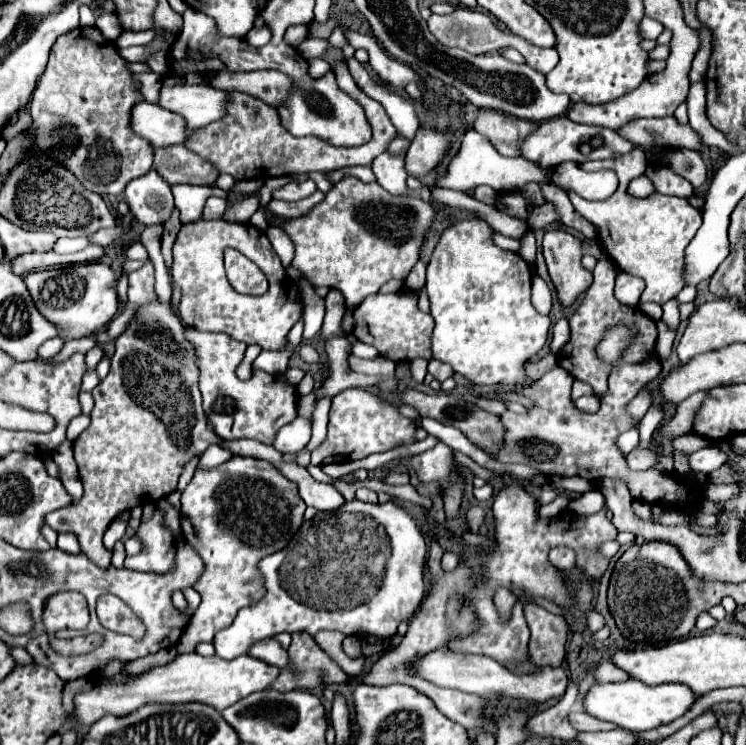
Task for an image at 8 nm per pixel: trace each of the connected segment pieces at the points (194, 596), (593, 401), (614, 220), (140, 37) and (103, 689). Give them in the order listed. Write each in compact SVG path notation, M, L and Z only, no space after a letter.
M189 588L182 590L182 593L184 594L188 602L188 608L184 610L183 613L186 614L186 617L188 619L191 619L195 610L198 608L199 604L201 603L201 596L197 591L191 590Z
M582 396L575 401L575 405L579 410L588 413L596 413L600 409L600 403L596 396Z
M636 148L636 150L632 150L632 154L624 154L614 160L582 162L578 166L586 172L592 172L598 168L614 170L620 180L618 190L602 202L584 200L574 192L568 192L568 196L570 196L570 202L574 204L574 208L598 228L600 240L602 240L604 250L610 256L610 260L622 272L638 276L646 282L646 290L642 292L640 304L644 304L644 302L664 304L664 302L672 300L684 288L684 278L682 278L684 250L690 244L690 240L694 238L694 234L698 232L698 228L702 226L702 212L692 208L686 198L678 198L678 196L664 196L658 192L654 192L646 198L630 196L628 184L630 184L630 180L634 180L636 176L640 176L644 172L644 162L646 162L646 154L642 148Z
M124 30L124 32L118 36L116 44L118 44L120 48L140 46L140 44L150 44L152 38L154 38L154 30L148 30L148 32L128 32L128 30Z
M178 654L166 666L152 668L150 672L136 676L126 684L102 684L102 686L94 686L88 692L78 694L74 700L78 712L70 714L70 720L72 726L88 728L104 714L126 714L146 702L206 702L214 706L218 712L222 712L224 708L238 702L240 696L246 698L252 692L266 690L278 678L278 674L280 672L274 670L274 666L256 660L252 656L222 660L216 656L204 658L200 654Z

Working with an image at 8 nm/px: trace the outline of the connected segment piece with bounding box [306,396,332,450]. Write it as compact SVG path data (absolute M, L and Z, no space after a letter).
M324 396L320 398L316 412L314 412L314 422L312 422L312 440L308 442L306 450L314 450L318 444L324 442L326 438L326 424L328 424L328 410L330 410L330 402L332 398Z

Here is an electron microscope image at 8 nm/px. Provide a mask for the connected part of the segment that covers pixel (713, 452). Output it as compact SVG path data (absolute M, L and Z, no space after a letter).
M708 446L708 448L702 448L694 454L690 454L692 472L710 474L710 472L718 470L720 466L724 466L726 462L728 462L728 454L722 452L718 446Z

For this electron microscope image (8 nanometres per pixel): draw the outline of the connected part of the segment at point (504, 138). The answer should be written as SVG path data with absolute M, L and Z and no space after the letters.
M484 110L478 114L474 128L476 132L488 136L502 156L520 156L520 142L538 130L538 124L516 116L504 116L502 112Z

